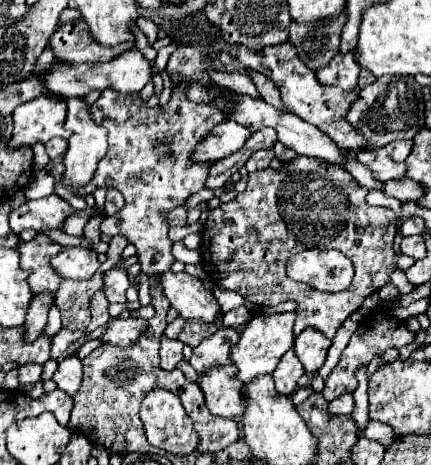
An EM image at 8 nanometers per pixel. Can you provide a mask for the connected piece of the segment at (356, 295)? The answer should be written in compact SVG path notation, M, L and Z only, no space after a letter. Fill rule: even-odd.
M298 155L282 163L280 169L268 167L250 173L242 195L210 211L202 231L202 267L212 275L216 285L240 293L248 303L256 303L258 307L296 301L294 335L312 326L332 339L344 319L354 313L370 293L382 289L396 269L392 249L398 223L396 213L386 207L368 205L366 195L368 189L358 185L342 167L324 165L324 161L312 157ZM320 239L326 243L322 247L334 247L352 261L354 279L346 291L320 293L286 277L286 259L316 245Z

